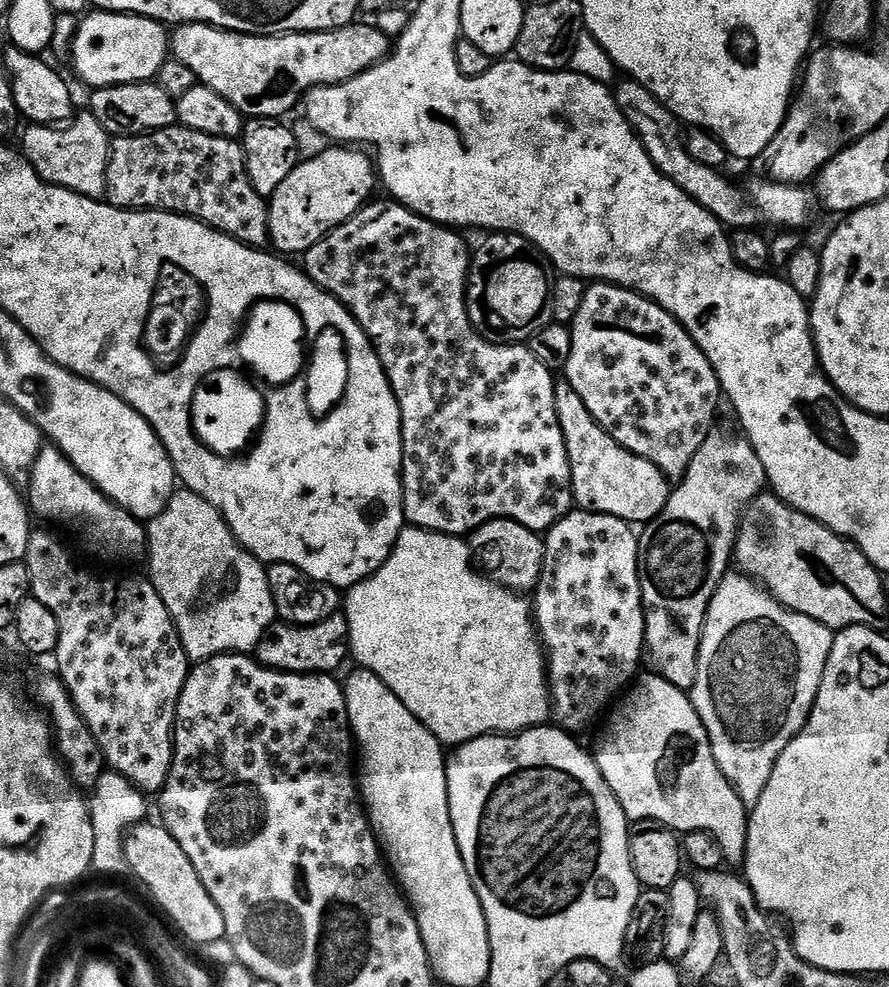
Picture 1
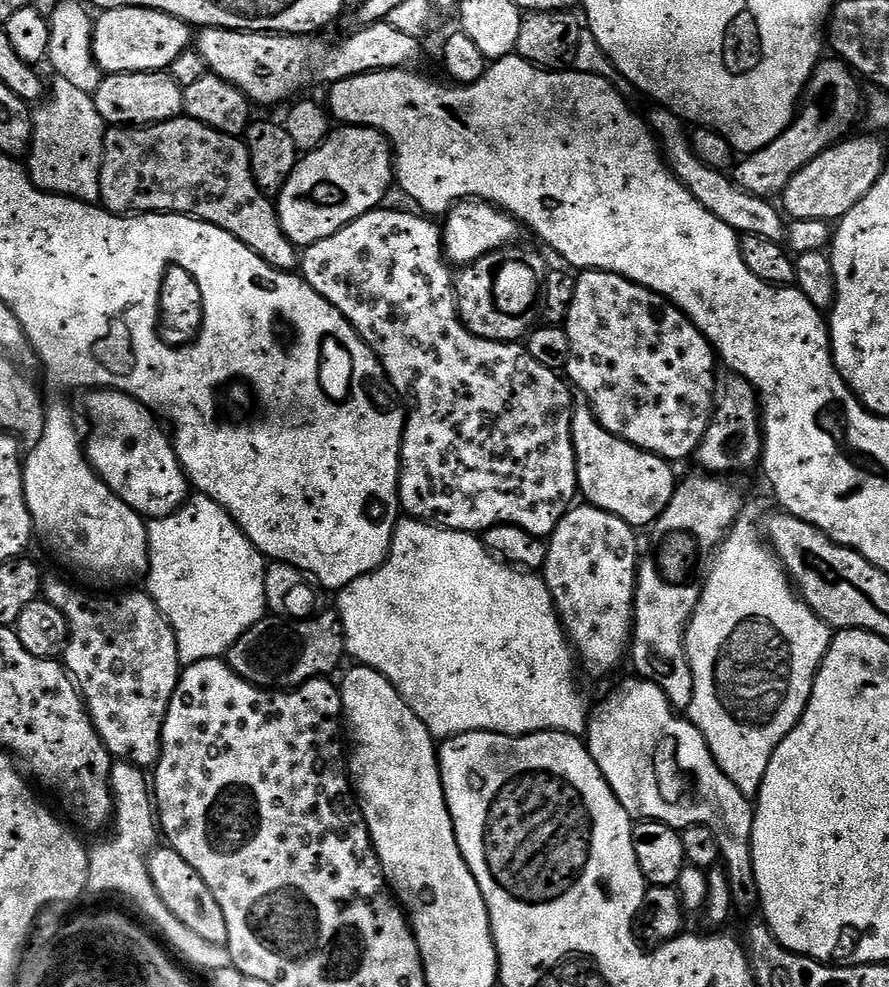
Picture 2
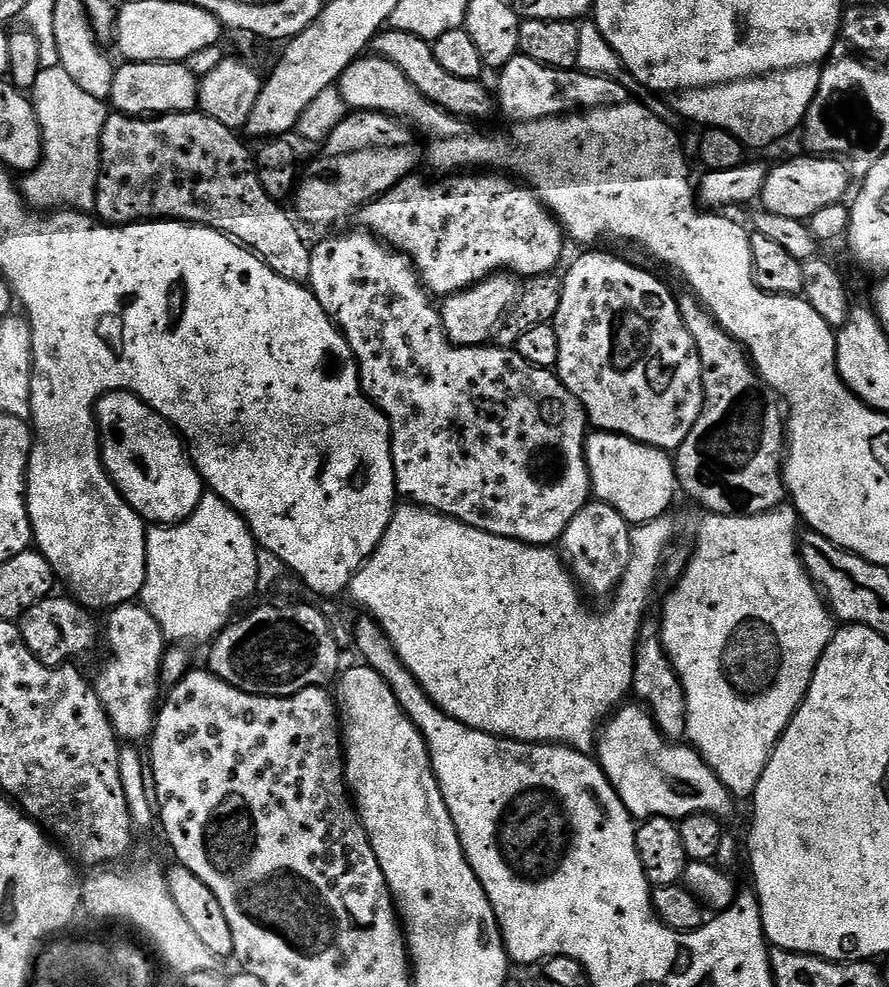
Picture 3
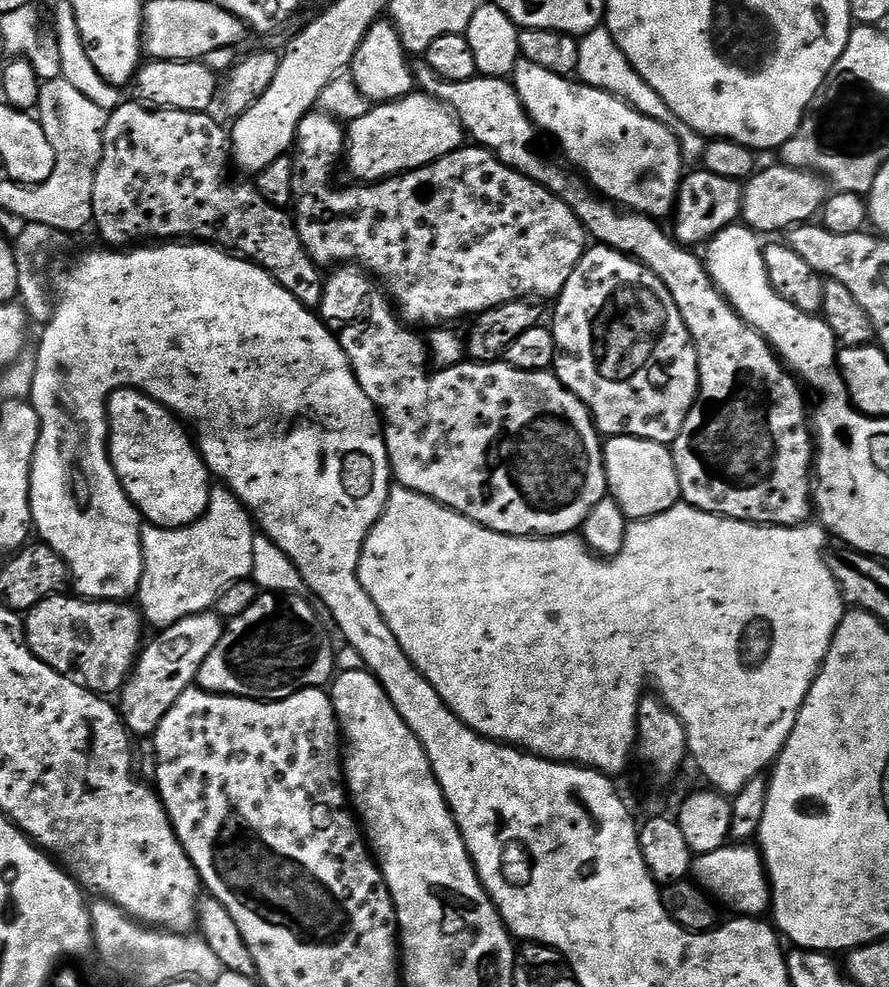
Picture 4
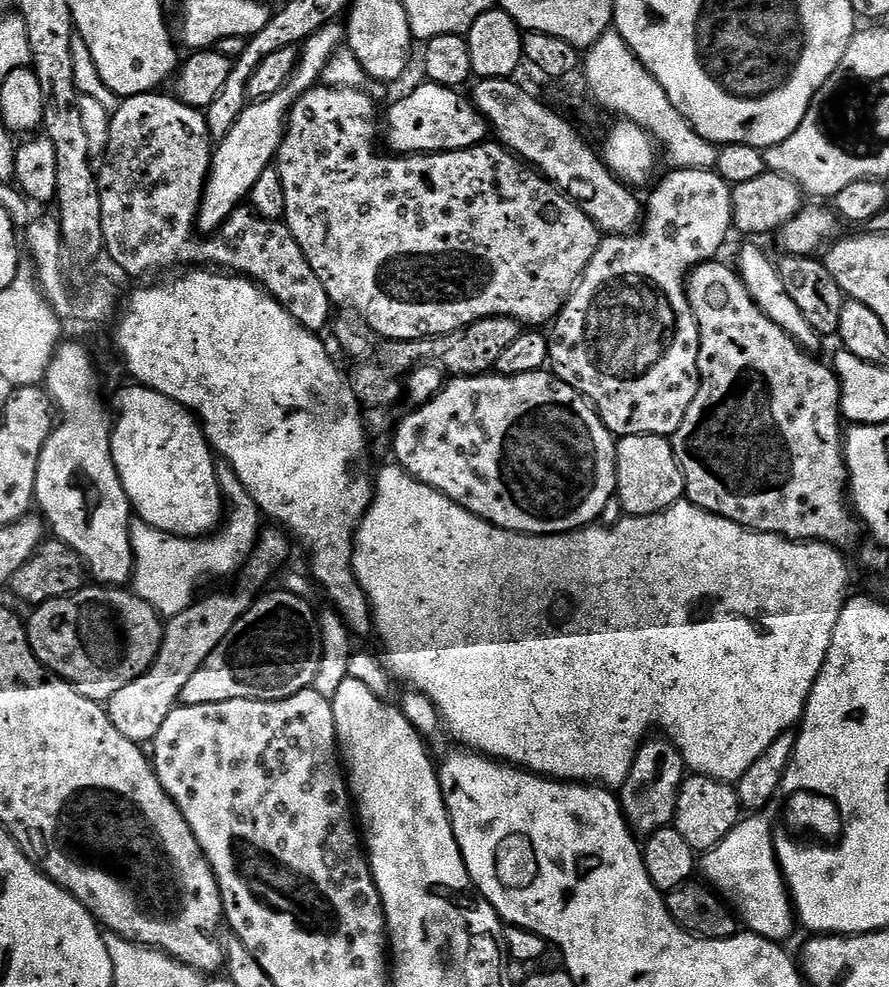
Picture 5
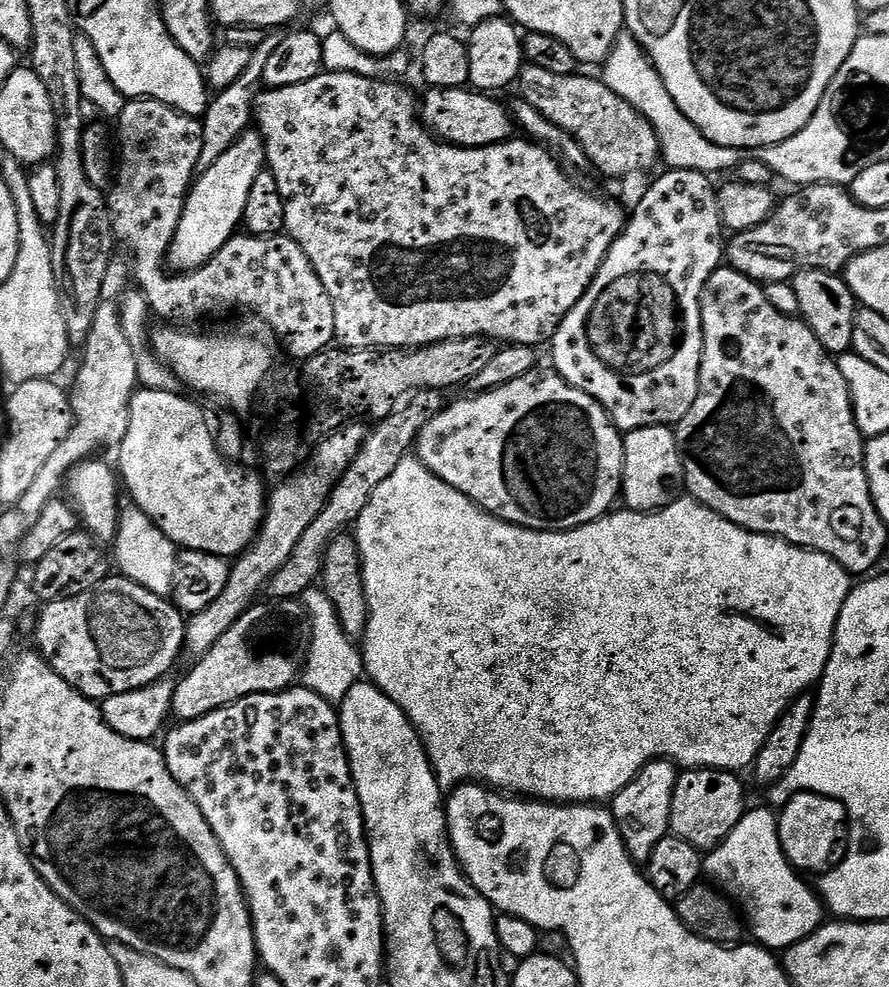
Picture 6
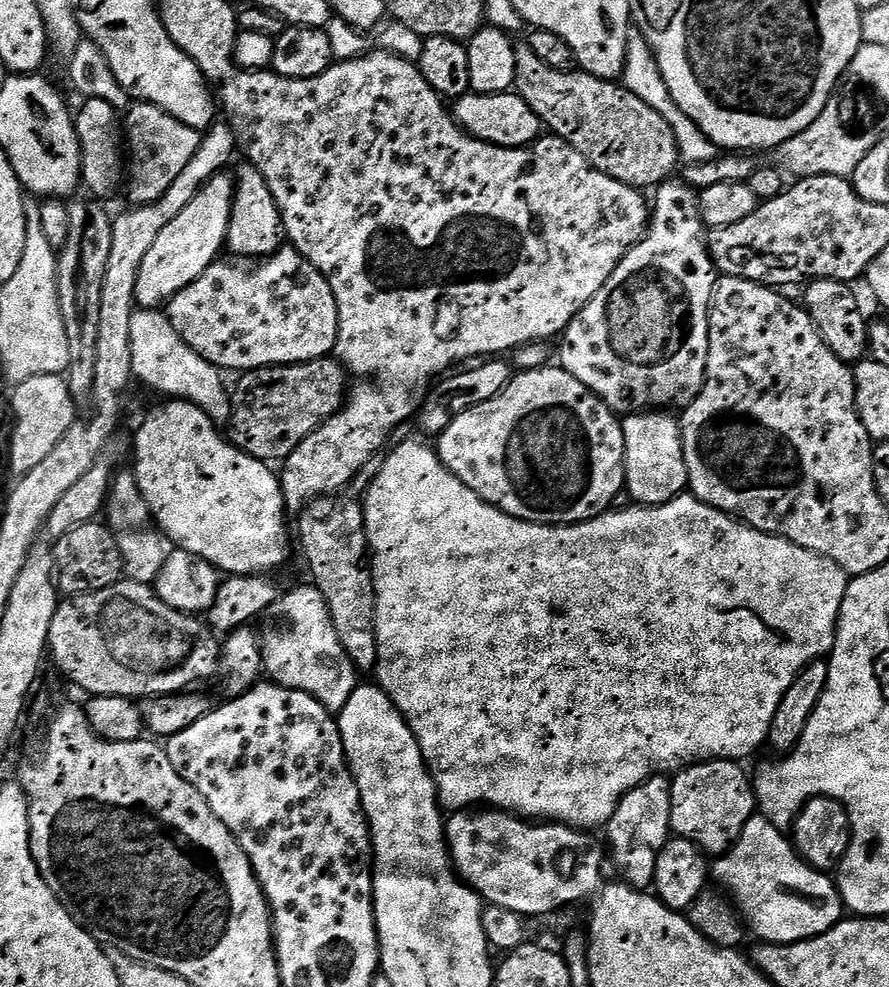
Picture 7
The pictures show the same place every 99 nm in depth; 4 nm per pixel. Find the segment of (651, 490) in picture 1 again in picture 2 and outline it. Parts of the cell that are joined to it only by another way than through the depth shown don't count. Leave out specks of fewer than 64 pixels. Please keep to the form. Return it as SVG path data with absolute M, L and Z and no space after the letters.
M587 406L573 411L572 445L576 455L578 492L588 499L585 501L591 507L622 518L636 530L647 529L656 523L676 493L678 476L672 473L673 465L669 461L653 452L643 452L641 448L610 434Z

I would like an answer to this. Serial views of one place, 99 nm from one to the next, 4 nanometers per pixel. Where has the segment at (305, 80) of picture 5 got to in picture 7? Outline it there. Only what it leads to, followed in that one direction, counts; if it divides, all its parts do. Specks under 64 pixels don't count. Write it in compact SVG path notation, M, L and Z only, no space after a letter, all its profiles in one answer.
M221 174L210 183L158 234L154 246L142 258L142 266L138 270L138 286L136 287L136 303L144 310L160 310L167 305L186 286L217 263L216 256L225 247L228 238L228 226L232 217L232 197L236 195L233 177Z

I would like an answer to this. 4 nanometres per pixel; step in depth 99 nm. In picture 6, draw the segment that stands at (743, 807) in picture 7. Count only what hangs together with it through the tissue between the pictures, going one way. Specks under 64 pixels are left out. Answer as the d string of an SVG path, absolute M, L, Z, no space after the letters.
M693 768L684 770L676 777L674 786L674 798L670 810L671 835L690 842L690 846L701 850L711 850L720 845L738 826L738 822L744 817L746 805L744 805L744 784L741 777L734 772L723 772L720 768Z

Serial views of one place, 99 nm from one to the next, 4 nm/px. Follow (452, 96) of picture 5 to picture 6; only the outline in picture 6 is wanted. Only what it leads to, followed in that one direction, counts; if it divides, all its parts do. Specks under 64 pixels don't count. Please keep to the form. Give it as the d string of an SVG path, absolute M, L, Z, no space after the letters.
M428 88L418 108L418 116L425 128L443 143L455 144L458 148L485 148L491 144L503 144L514 136L514 121L512 113L507 107L499 104L499 99L491 95L462 88Z

